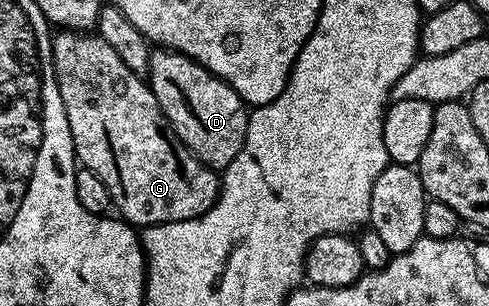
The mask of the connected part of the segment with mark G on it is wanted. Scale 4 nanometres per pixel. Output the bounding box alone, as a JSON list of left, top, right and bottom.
[53,31,221,227]

